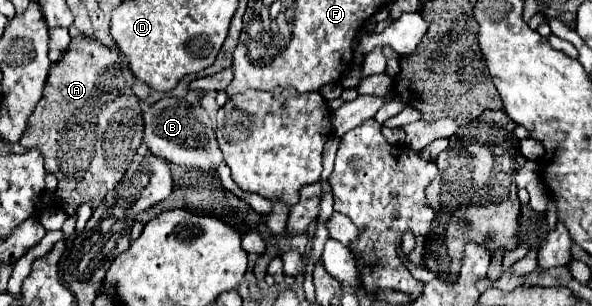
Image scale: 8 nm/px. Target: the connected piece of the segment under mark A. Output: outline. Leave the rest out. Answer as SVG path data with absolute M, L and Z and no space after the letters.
M72 39L70 49L62 55L62 59L60 59L60 61L50 69L50 73L48 73L48 79L46 79L46 85L44 85L44 95L42 95L42 99L38 101L38 105L36 105L34 113L30 115L30 121L28 121L28 125L26 125L24 133L22 133L22 147L30 149L30 147L38 145L38 147L42 149L42 155L46 157L46 171L48 171L48 173L54 173L54 175L58 177L58 189L56 189L56 191L58 191L58 195L60 195L60 199L62 199L62 203L58 203L58 205L60 205L68 215L72 215L72 213L76 211L76 207L78 207L80 203L84 203L84 201L92 201L92 207L98 207L100 201L102 201L102 197L106 195L106 191L108 191L108 189L114 189L114 185L118 185L118 181L122 179L122 175L124 175L128 163L132 161L132 157L134 157L134 153L136 153L136 147L140 145L140 139L142 139L142 109L140 109L138 97L136 97L134 91L132 91L132 83L134 83L134 75L132 75L128 63L122 61L120 53L114 51L114 49L102 47L96 39Z

